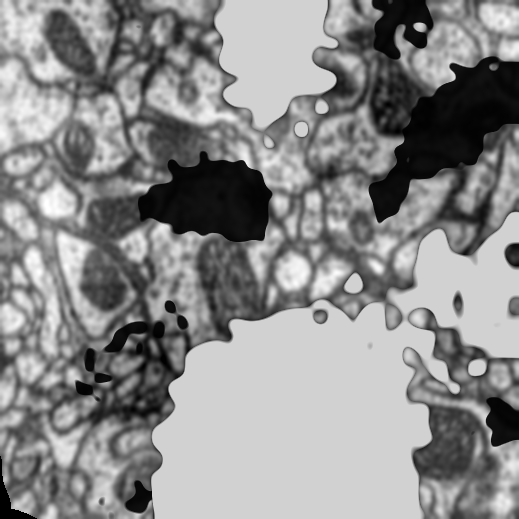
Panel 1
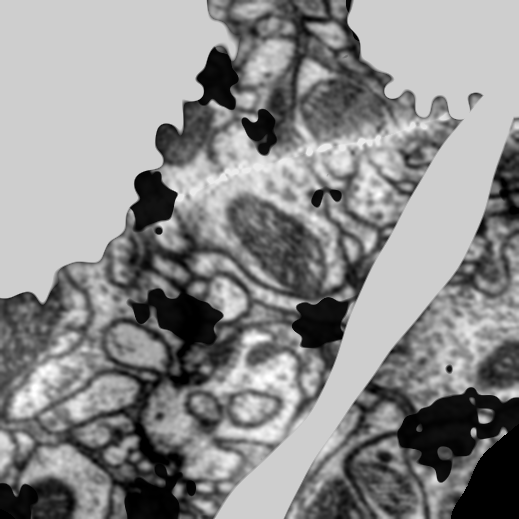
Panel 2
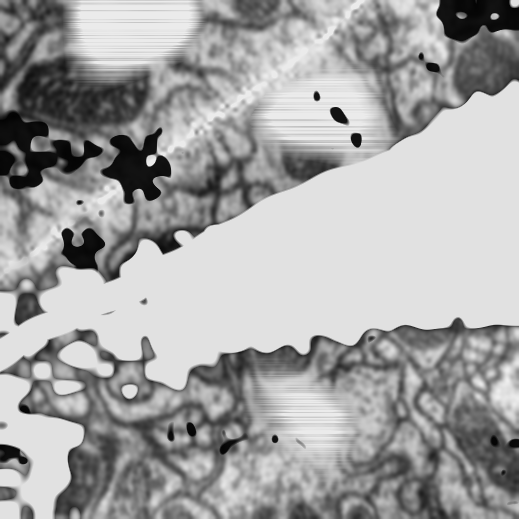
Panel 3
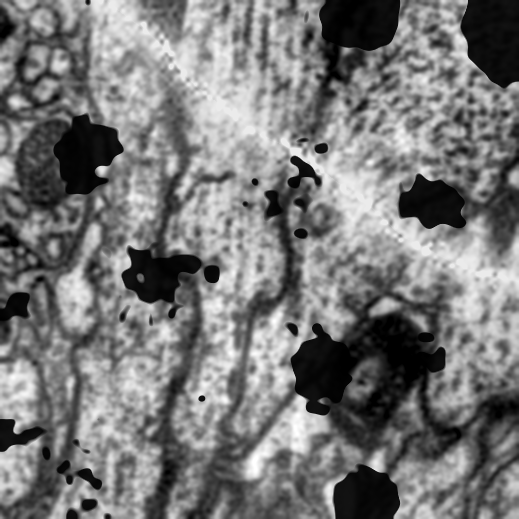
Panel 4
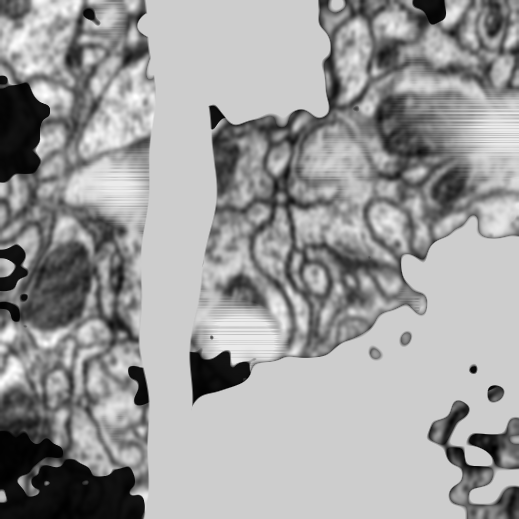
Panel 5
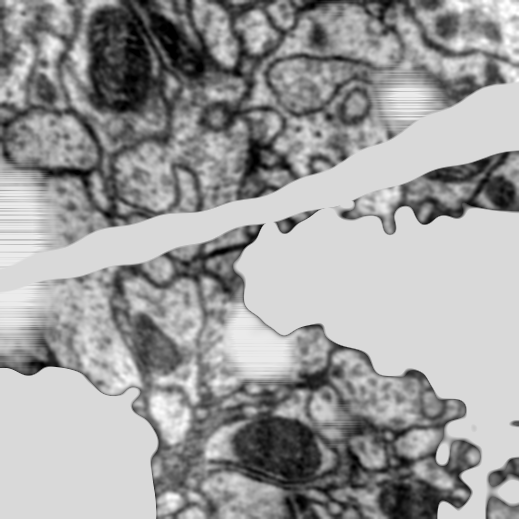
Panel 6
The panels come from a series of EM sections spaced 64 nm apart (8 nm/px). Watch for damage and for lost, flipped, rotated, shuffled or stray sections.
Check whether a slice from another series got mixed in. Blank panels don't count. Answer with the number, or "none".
4

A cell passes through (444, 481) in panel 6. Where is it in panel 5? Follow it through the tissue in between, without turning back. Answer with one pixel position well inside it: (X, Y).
(59, 430)

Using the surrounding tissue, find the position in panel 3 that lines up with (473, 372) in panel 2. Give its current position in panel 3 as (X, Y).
(268, 492)

